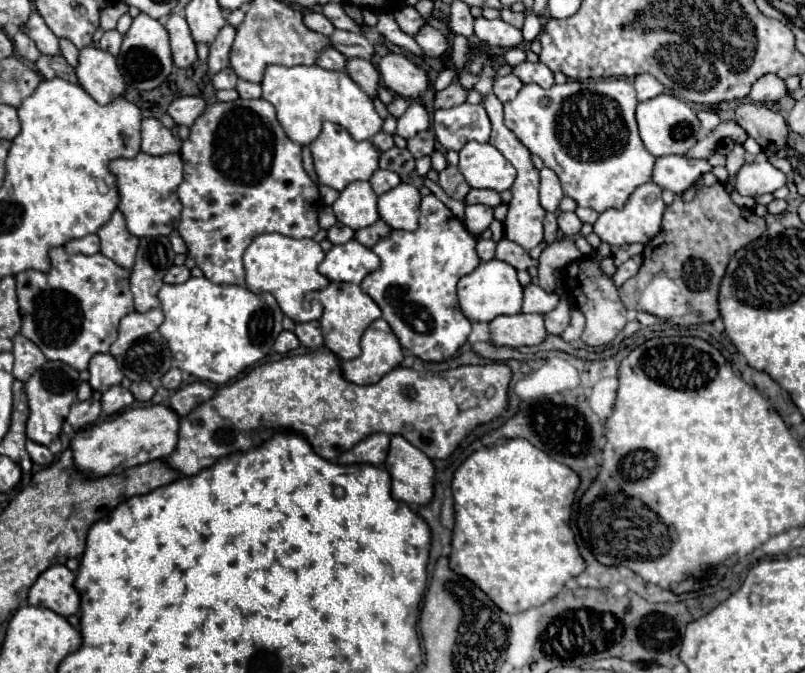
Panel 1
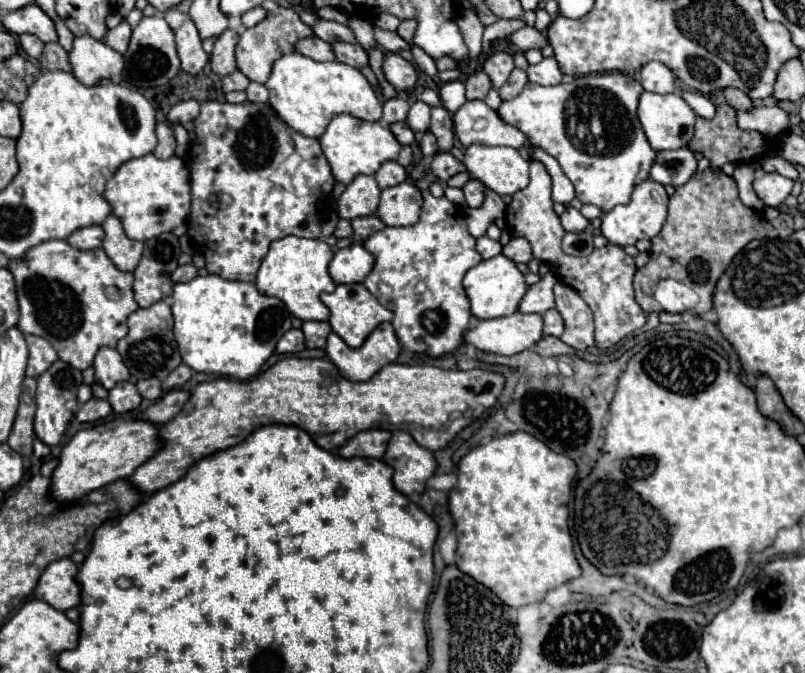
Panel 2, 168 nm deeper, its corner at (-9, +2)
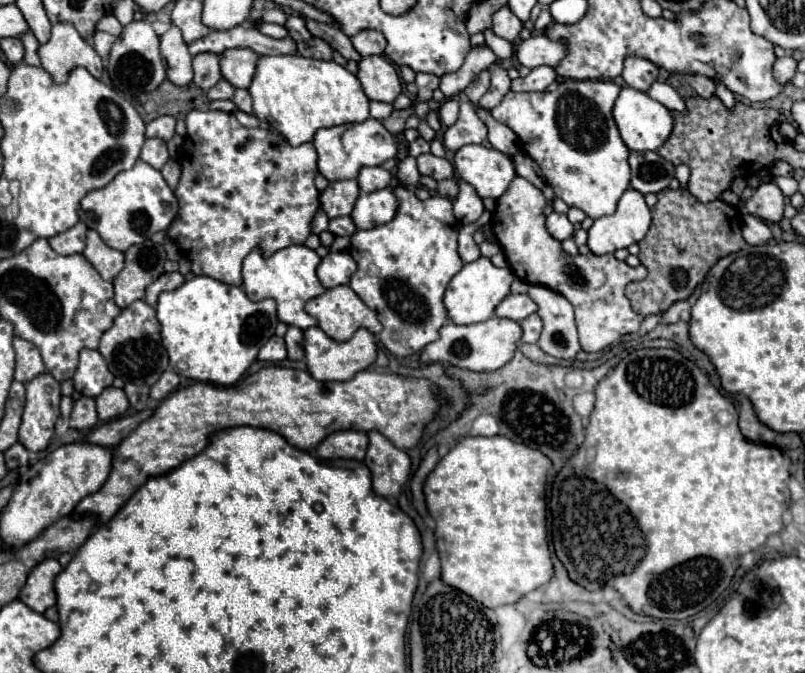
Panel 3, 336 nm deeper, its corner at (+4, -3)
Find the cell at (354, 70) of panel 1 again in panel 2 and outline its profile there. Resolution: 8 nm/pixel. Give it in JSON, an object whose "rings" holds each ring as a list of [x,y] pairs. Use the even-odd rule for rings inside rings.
{"rings":[[[333,42],[331,44],[333,48],[333,54],[339,62],[343,64],[349,64],[353,68],[361,68],[365,66],[369,60],[367,60],[367,52],[363,50],[361,44],[349,44],[349,42]]]}

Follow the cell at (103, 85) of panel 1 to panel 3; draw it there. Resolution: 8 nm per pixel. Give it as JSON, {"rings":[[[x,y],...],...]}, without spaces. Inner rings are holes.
{"rings":[[[70,23],[52,25],[52,37],[48,43],[40,45],[42,69],[46,69],[58,83],[64,83],[70,77],[70,71],[84,67],[92,77],[102,77],[102,59],[74,29]]]}

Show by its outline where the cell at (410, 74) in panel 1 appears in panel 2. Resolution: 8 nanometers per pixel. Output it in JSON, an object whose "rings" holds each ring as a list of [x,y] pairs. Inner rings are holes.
{"rings":[[[389,52],[383,60],[383,74],[385,80],[397,90],[397,92],[409,92],[413,90],[415,82],[417,82],[417,72],[415,66],[411,62],[407,62],[405,58],[401,58],[395,52]]]}

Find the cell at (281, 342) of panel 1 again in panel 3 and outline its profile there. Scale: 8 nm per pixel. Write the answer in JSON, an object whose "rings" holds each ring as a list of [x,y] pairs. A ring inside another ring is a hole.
{"rings":[[[278,335],[270,337],[268,343],[260,349],[258,359],[262,359],[262,361],[274,361],[274,363],[286,359],[286,343],[284,343],[284,339],[278,337]]]}

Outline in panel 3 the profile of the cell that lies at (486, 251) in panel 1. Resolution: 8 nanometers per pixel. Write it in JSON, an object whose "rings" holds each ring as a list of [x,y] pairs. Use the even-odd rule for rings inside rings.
{"rings":[[[486,210],[478,221],[460,227],[458,253],[460,253],[464,263],[472,263],[472,261],[476,261],[480,257],[480,249],[478,249],[478,245],[476,245],[476,241],[473,239],[473,234],[474,231],[480,229],[480,226],[490,223],[491,216],[492,214]]]}

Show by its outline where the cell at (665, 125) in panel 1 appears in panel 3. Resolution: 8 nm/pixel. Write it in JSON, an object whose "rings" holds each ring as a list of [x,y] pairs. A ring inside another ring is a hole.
{"rings":[[[622,87],[616,103],[614,103],[614,119],[618,125],[618,131],[632,151],[658,151],[662,143],[670,137],[674,129],[674,117],[670,109],[666,109],[662,103],[654,101],[648,93],[642,93],[632,87]]]}

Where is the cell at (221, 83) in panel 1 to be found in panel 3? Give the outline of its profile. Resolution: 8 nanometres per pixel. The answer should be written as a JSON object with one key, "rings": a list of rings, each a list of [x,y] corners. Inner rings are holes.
{"rings":[[[220,79],[210,91],[208,91],[208,99],[232,99],[234,95],[234,87],[226,81],[226,79]]]}

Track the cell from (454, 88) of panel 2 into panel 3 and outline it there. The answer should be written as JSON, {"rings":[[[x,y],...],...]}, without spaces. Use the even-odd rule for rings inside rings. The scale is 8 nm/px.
{"rings":[[[446,99],[442,105],[440,105],[440,123],[442,127],[450,127],[456,117],[458,117],[458,101],[456,99]]]}

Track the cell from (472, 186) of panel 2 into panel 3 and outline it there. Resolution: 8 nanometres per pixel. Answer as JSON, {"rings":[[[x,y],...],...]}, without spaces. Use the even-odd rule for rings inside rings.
{"rings":[[[452,179],[440,181],[440,183],[438,183],[438,193],[440,193],[442,197],[454,199],[454,197],[458,195],[458,185],[456,185],[456,181],[452,181]]]}

